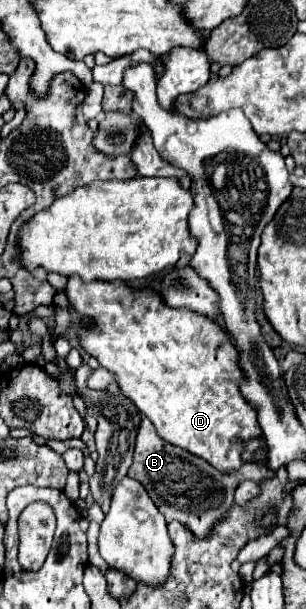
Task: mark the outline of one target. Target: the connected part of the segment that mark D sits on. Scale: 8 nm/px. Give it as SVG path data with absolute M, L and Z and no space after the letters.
M70 276L70 278L68 278L68 286L66 286L66 296L68 296L70 304L80 312L82 318L90 318L90 320L94 322L94 328L90 328L90 330L78 330L78 336L80 336L80 340L82 340L84 350L86 350L90 356L98 358L98 362L100 362L106 370L110 370L112 374L116 374L116 380L118 380L120 390L136 404L136 408L138 408L142 414L146 414L146 416L150 418L150 422L154 424L156 432L158 432L166 442L170 442L170 444L174 444L174 446L180 446L180 448L188 450L190 454L198 456L198 458L204 458L210 466L214 466L214 468L220 470L220 472L232 472L232 470L238 470L242 464L246 464L246 460L242 458L242 454L244 454L244 444L246 444L248 440L254 440L254 438L262 440L262 430L260 430L260 426L258 426L258 422L256 422L256 412L258 412L258 410L256 410L256 408L242 396L242 392L240 392L240 384L244 382L246 376L244 376L244 370L242 370L240 364L238 364L238 350L230 344L230 340L228 340L224 328L222 328L218 322L210 322L208 318L202 318L200 314L194 314L194 312L190 312L190 310L182 310L182 308L174 310L174 308L168 308L168 306L162 304L162 300L158 298L158 294L156 294L154 290L150 290L150 288L130 288L130 286L124 284L124 282L92 280L92 282L86 284L86 282L82 282L78 276Z

